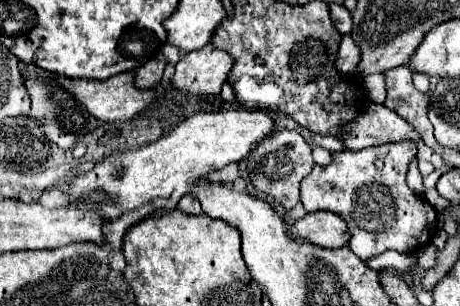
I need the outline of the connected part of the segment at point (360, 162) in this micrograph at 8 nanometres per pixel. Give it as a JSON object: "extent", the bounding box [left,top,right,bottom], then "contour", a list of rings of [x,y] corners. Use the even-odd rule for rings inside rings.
{"extent":[300,141,436,261],"contour":[[[412,141],[386,143],[380,147],[368,147],[362,151],[340,151],[332,155],[328,167],[314,165],[312,173],[302,179],[300,201],[308,213],[332,211],[338,213],[352,233],[350,249],[368,261],[388,249],[410,253],[422,249],[436,235],[436,211],[420,195],[416,195],[408,183],[406,173],[412,157],[416,155]],[[376,159],[382,159],[382,169],[376,167]]]}

